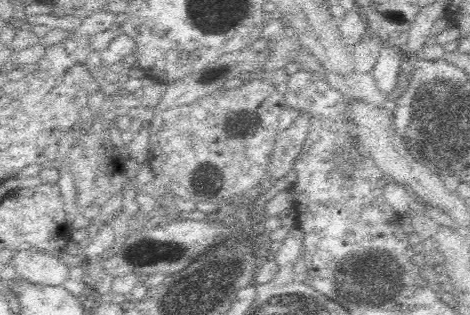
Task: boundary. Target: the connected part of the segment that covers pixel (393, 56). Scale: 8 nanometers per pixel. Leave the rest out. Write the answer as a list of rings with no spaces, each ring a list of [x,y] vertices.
[[[383,46],[377,63],[373,69],[373,76],[380,91],[390,97],[396,91],[400,63],[404,58],[402,49]]]

